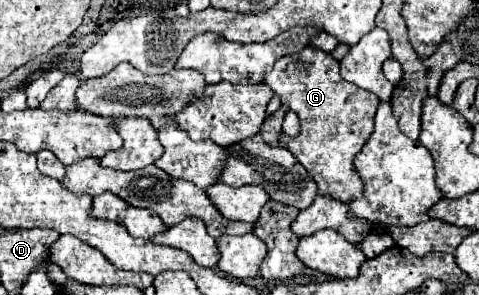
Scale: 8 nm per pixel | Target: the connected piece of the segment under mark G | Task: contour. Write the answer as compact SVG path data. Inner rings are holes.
M308 46L300 54L280 58L272 72L266 74L264 82L282 98L282 104L288 104L300 118L300 136L290 138L282 134L280 146L290 150L296 160L302 162L318 184L318 194L328 194L344 204L352 202L352 198L360 198L364 186L352 162L374 130L374 114L380 98L352 82L346 82L340 76L338 62L328 52Z

